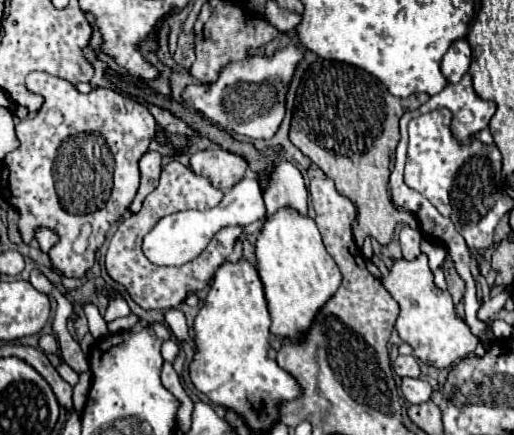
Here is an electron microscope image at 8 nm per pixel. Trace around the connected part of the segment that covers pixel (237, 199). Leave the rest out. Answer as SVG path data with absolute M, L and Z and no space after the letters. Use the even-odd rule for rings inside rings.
M246 175L240 183L236 183L234 187L224 191L224 199L214 209L178 211L178 213L162 217L156 223L156 227L144 237L142 249L144 249L144 255L156 265L184 265L184 263L196 259L220 229L230 227L230 225L246 227L264 217L266 217L266 207L264 207L260 183L252 175Z

